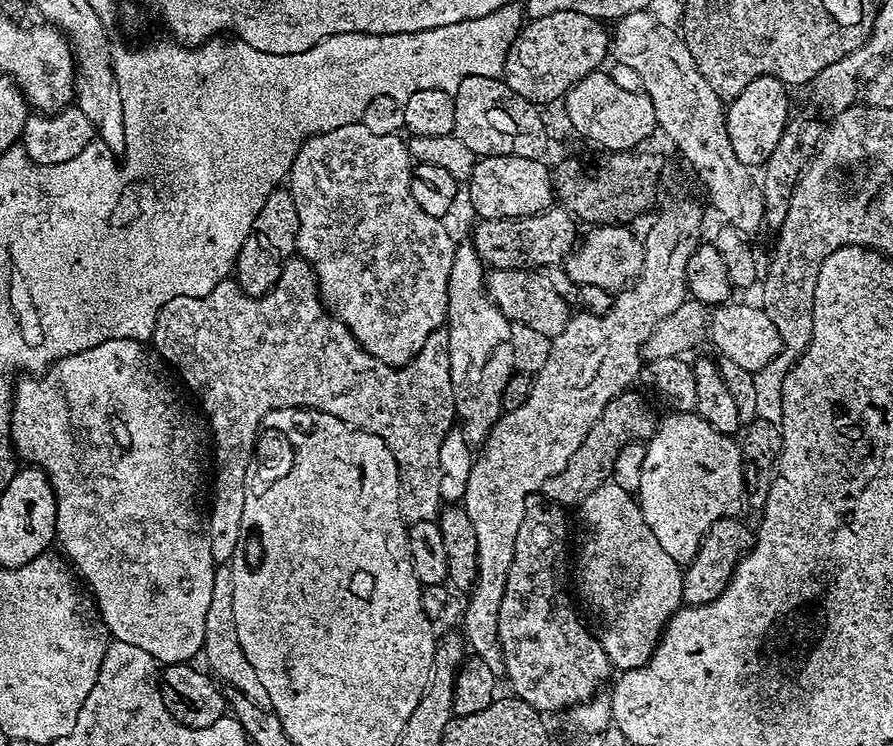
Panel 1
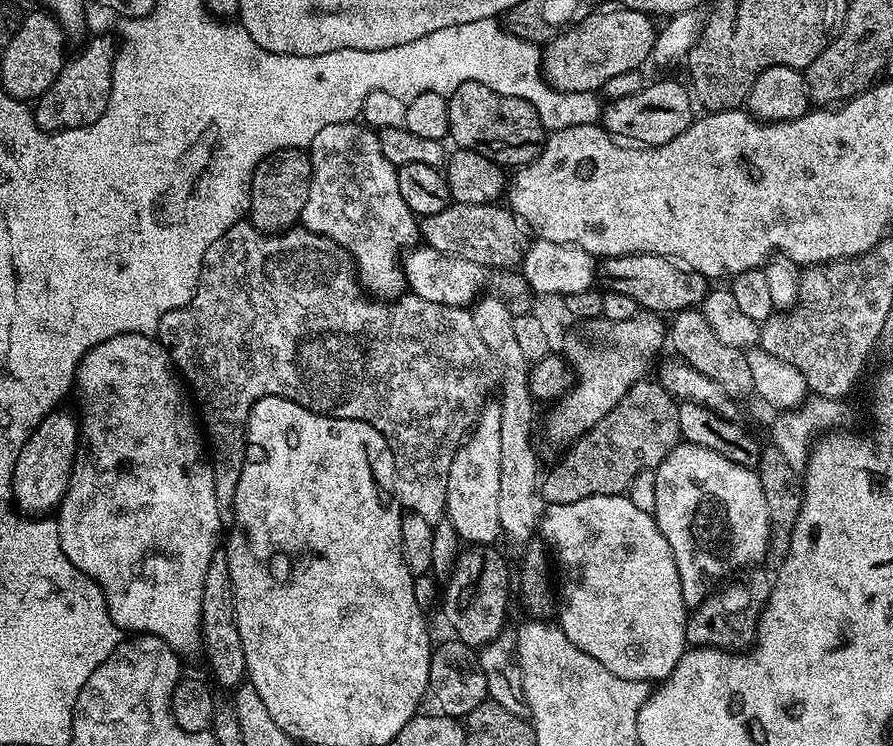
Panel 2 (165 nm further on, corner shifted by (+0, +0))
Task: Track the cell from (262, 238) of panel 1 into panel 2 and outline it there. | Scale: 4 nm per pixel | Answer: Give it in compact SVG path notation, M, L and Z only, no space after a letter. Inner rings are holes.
M283 148L270 154L254 170L247 219L260 232L287 232L300 224L312 181L312 157L302 148Z

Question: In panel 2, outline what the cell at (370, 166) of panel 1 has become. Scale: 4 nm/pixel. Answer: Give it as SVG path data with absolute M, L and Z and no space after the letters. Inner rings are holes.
M360 122L331 124L318 130L318 134L314 134L310 155L312 181L306 206L300 215L300 224L309 228L314 234L322 234L342 245L356 264L361 285L373 297L387 302L405 295L402 250L413 243L412 239L417 239L418 217L410 210L410 206L406 206L406 198L402 198L402 190L398 190L397 165L390 163L386 154L382 154L379 135Z

